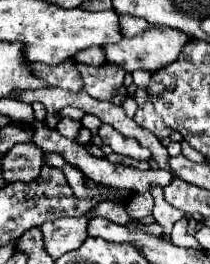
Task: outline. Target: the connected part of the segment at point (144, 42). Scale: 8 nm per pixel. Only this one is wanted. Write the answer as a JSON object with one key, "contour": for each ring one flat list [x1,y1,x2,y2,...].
{"contour":[[121,16,121,32,123,40,115,46,105,46,107,52,107,62,121,66,125,72,135,72,135,70,147,70,147,72,157,72,171,62,175,62,183,50,183,46,191,40,185,32,167,28,167,26,153,26,147,24,141,18,133,16]]}

